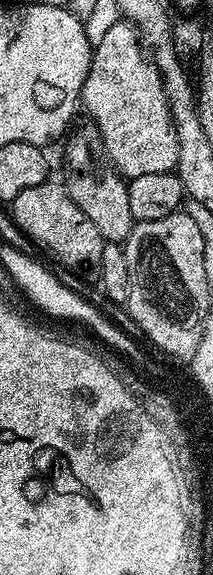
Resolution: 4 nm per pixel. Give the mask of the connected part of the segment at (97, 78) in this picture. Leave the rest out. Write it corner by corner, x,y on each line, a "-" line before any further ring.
120,18
117,24
107,31
107,35
103,36
103,41
93,47
90,70
80,91
80,104
83,111
85,108
89,118
96,123
94,128
99,139
108,143
107,159
120,176
131,178
138,174
162,174
175,169
178,162
178,138
172,125
164,83
149,53
142,47
137,29
127,20

